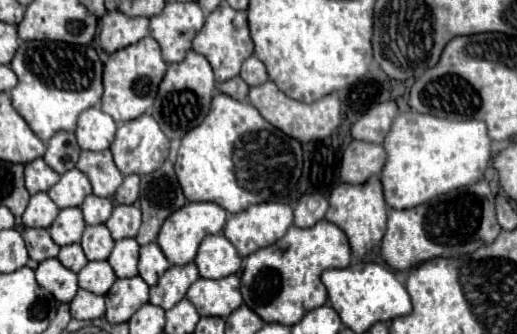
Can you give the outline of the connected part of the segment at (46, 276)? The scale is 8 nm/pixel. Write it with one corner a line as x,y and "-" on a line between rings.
48,258
40,262
36,270
36,280
46,288
58,302
70,302
78,292
76,274
60,264
58,258

